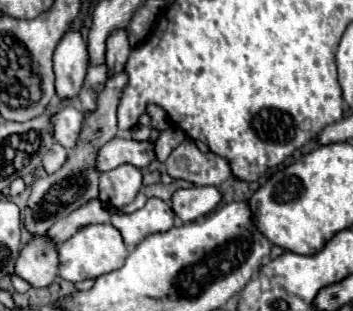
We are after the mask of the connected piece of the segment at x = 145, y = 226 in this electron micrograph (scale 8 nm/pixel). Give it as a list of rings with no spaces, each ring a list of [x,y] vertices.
[[[148,199],[148,203],[130,215],[120,215],[110,209],[112,225],[122,233],[128,247],[136,247],[150,233],[164,233],[174,227],[174,211],[162,199]]]

